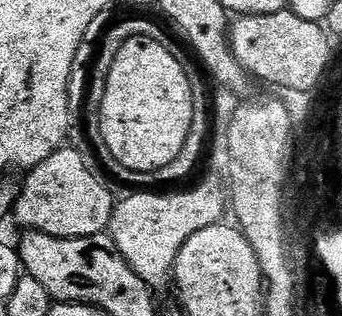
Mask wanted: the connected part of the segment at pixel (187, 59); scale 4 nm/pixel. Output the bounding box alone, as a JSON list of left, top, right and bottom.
[81,20,211,190]

